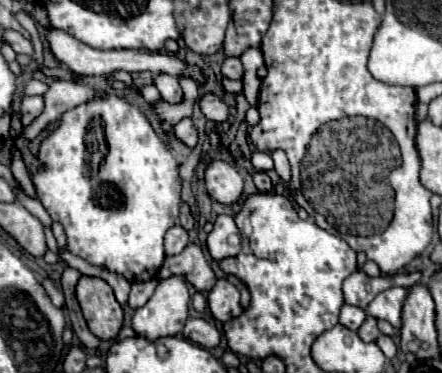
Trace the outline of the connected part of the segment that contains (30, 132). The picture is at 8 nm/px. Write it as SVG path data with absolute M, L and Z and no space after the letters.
M53 80L47 88L47 92L43 94L43 100L45 100L45 108L41 112L41 116L37 116L29 126L23 128L21 132L21 138L27 138L27 140L33 140L49 122L55 122L61 112L85 102L85 100L91 100L95 96L95 88L91 86L79 86L75 82L65 82L65 80Z

